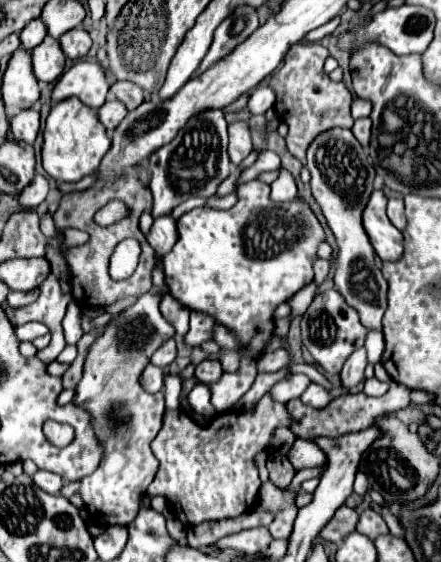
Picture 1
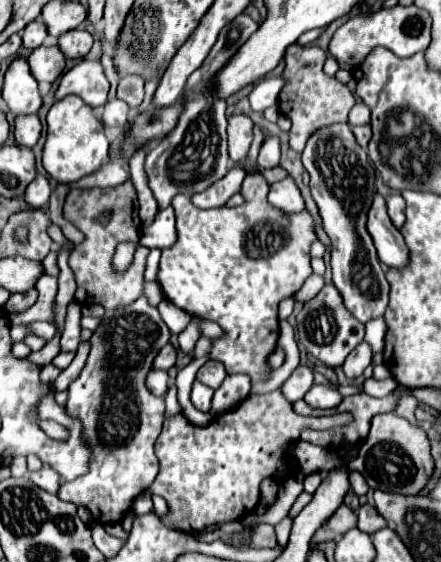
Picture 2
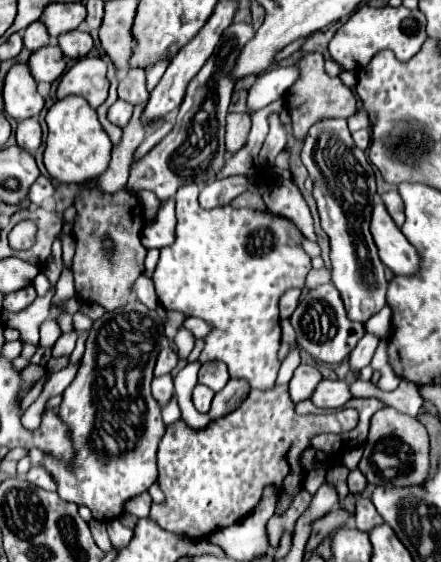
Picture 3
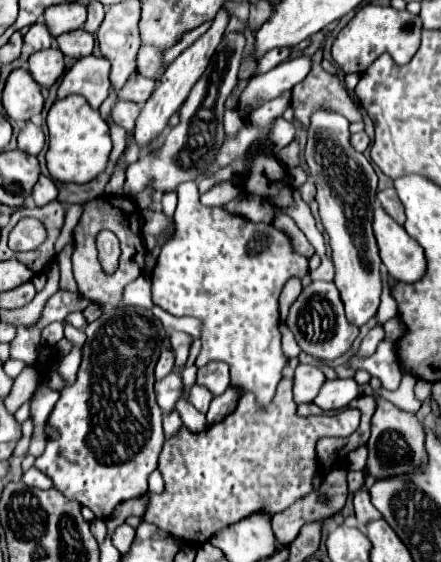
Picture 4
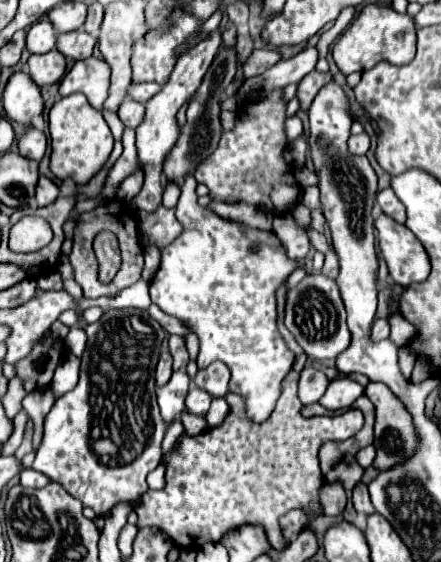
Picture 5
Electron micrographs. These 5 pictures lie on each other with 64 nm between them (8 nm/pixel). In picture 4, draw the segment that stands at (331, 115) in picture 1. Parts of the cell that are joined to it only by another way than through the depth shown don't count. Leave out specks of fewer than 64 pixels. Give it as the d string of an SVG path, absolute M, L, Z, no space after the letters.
M322 46L312 56L314 66L312 72L292 88L292 106L294 106L294 118L302 122L302 126L310 124L310 114L324 106L324 108L336 108L336 112L346 110L346 118L350 122L362 122L360 110L352 104L346 90L342 88L340 80L334 74L328 74L322 70L320 60L323 59Z

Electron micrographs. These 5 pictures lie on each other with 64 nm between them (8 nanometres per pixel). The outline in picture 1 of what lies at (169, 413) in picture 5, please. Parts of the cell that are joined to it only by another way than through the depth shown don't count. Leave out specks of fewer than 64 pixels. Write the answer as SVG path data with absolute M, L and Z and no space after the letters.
M148 364L148 368L144 370L144 376L140 378L140 384L146 392L156 394L164 388L164 376L166 376L166 372L162 368L158 368L154 364Z

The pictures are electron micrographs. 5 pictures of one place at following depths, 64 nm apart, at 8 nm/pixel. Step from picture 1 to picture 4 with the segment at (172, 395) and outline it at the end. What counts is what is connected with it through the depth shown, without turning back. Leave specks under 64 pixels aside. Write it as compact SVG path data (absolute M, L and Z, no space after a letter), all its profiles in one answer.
M176 412L172 416L164 416L164 434L166 434L166 438L172 438L174 432L178 432L180 428L182 428L182 420Z

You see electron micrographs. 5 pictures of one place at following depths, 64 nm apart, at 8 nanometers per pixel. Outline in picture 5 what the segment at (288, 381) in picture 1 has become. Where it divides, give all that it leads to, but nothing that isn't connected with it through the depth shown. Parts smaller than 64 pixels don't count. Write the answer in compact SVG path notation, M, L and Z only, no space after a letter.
M304 368L300 372L300 382L298 382L298 396L302 400L302 404L314 404L318 402L326 388L328 388L330 380L324 376L324 372L316 370L316 368Z

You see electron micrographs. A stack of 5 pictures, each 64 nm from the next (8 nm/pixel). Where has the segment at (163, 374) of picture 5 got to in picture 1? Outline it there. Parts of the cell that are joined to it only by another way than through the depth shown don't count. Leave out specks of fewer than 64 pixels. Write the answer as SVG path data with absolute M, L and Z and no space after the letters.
M170 338L168 342L164 342L156 350L156 354L152 356L152 364L160 366L160 368L166 368L166 366L170 366L174 362L174 358L176 358L176 342Z

